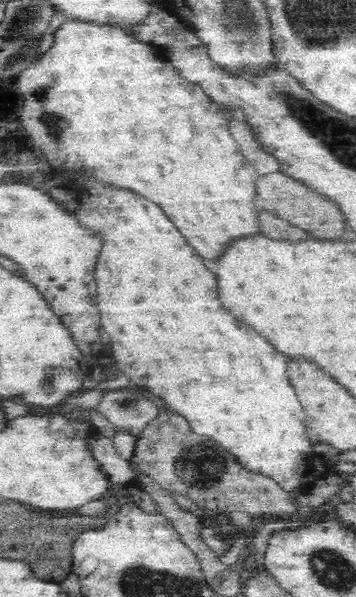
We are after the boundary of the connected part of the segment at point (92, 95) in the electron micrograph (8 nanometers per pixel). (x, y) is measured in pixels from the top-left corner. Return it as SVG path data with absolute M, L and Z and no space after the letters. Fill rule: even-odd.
M68 20L64 22L64 26L59 27L60 30L55 32L54 46L38 60L36 68L26 68L20 74L20 92L24 98L24 108L20 114L20 120L24 122L25 132L30 134L32 138L33 148L38 152L39 157L56 166L62 166L66 170L84 170L92 180L100 180L106 186L112 188L126 188L132 192L138 192L146 198L150 198L152 202L156 202L158 206L172 219L172 222L178 226L178 230L188 238L188 242L198 250L200 256L208 258L208 260L218 260L224 256L224 248L228 248L232 242L254 236L254 234L263 234L260 224L260 212L256 206L254 198L256 198L256 181L261 177L256 167L240 150L236 139L228 132L228 122L224 120L222 108L212 104L202 92L200 86L192 86L190 82L184 82L184 78L180 78L176 74L176 70L172 70L172 66L166 66L160 58L156 58L154 50L148 44L138 42L136 38L132 38L128 34L128 30L124 32L120 26L106 25L98 26L98 23Z

